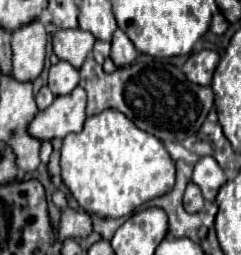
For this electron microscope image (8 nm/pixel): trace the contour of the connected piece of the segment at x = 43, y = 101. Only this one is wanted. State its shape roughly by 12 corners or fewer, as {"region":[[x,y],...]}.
{"region":[[41,87],[35,95],[37,107],[43,111],[47,109],[55,95],[49,87]]}

